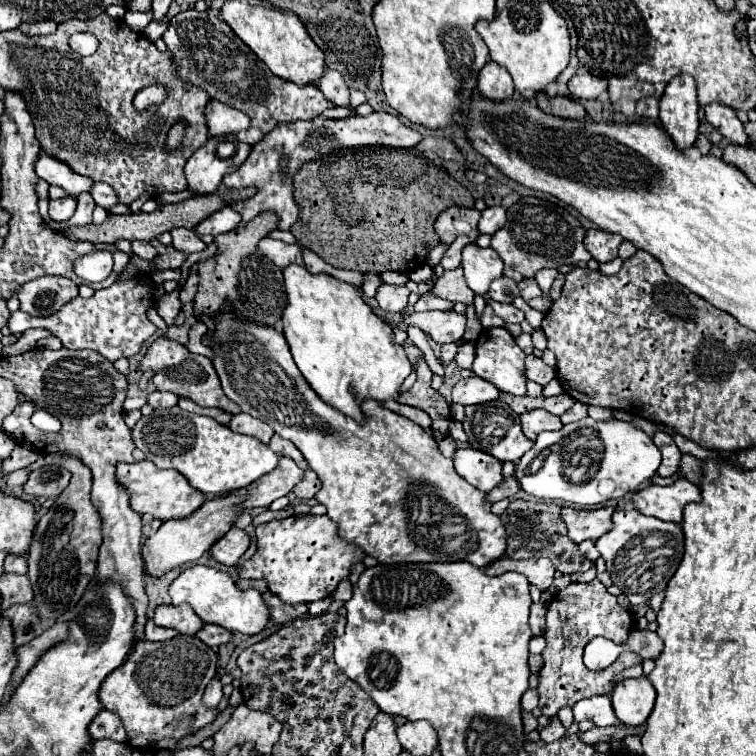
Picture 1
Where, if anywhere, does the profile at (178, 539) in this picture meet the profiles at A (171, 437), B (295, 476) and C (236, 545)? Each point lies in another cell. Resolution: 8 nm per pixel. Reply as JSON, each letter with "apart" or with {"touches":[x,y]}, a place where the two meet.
{"A":{"touches":[221,495]},"B":{"touches":[244,498]},"C":{"touches":[221,537]}}

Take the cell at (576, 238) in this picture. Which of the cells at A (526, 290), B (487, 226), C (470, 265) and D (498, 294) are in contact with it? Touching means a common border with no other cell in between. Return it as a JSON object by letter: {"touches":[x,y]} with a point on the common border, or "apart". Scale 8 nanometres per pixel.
{"A":{"touches":[525,278]},"B":{"touches":[503,225]},"C":{"touches":[500,257]},"D":{"touches":[510,278]}}

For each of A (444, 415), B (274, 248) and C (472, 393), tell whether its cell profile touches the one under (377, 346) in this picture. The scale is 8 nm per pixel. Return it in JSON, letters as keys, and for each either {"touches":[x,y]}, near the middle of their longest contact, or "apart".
{"A":{"touches":[407,356]},"B":{"touches":[292,264]},"C":"apart"}

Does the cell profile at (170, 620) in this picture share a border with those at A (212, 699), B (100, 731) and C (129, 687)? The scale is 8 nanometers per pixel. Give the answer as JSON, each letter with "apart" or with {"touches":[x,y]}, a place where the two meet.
{"A":"apart","B":"apart","C":{"touches":[186,634]}}

